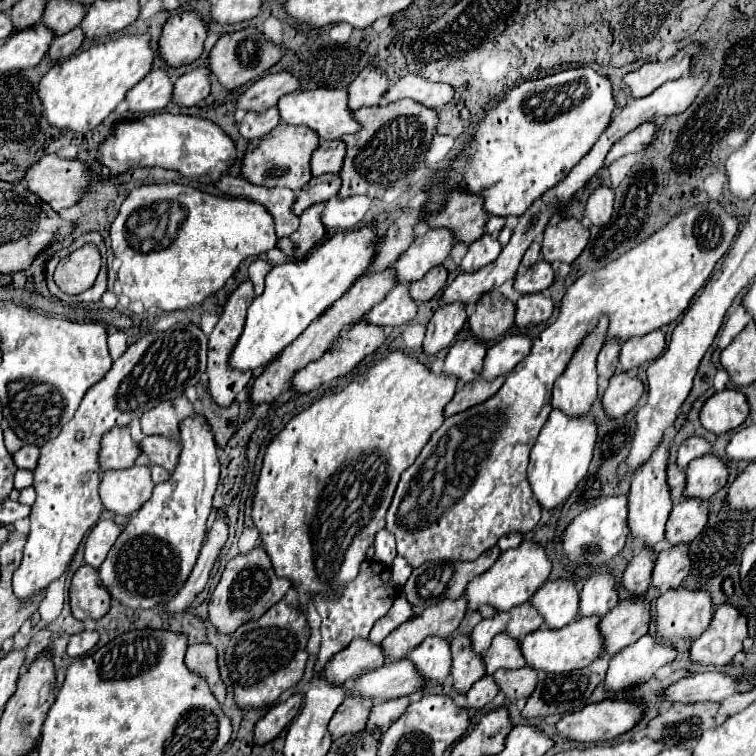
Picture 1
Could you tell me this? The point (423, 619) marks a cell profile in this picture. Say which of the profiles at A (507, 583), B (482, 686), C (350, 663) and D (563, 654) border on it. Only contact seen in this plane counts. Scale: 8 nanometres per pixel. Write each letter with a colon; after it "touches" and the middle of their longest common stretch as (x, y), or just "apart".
A: touches (466, 602)
B: apart
C: touches (383, 652)
D: apart

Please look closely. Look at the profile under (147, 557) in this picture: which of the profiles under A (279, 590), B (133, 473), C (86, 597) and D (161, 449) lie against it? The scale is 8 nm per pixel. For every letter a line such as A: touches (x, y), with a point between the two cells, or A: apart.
A: apart
B: touches (144, 503)
C: touches (104, 585)
D: touches (178, 458)

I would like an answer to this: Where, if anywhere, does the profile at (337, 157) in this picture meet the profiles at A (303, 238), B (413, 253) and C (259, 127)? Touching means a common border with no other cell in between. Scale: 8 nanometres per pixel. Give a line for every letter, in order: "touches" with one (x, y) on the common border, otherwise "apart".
A: apart
B: apart
C: apart

